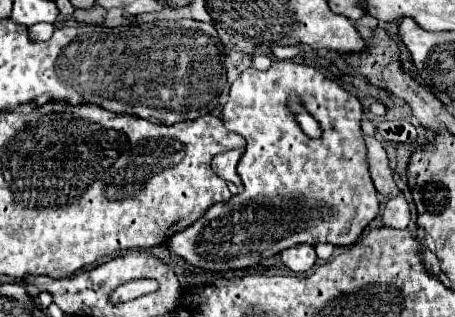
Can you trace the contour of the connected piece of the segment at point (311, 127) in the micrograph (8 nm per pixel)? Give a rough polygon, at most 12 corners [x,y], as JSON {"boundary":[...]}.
{"boundary":[[295,96],[289,100],[299,126],[309,138],[319,138],[319,122],[299,104]]}

